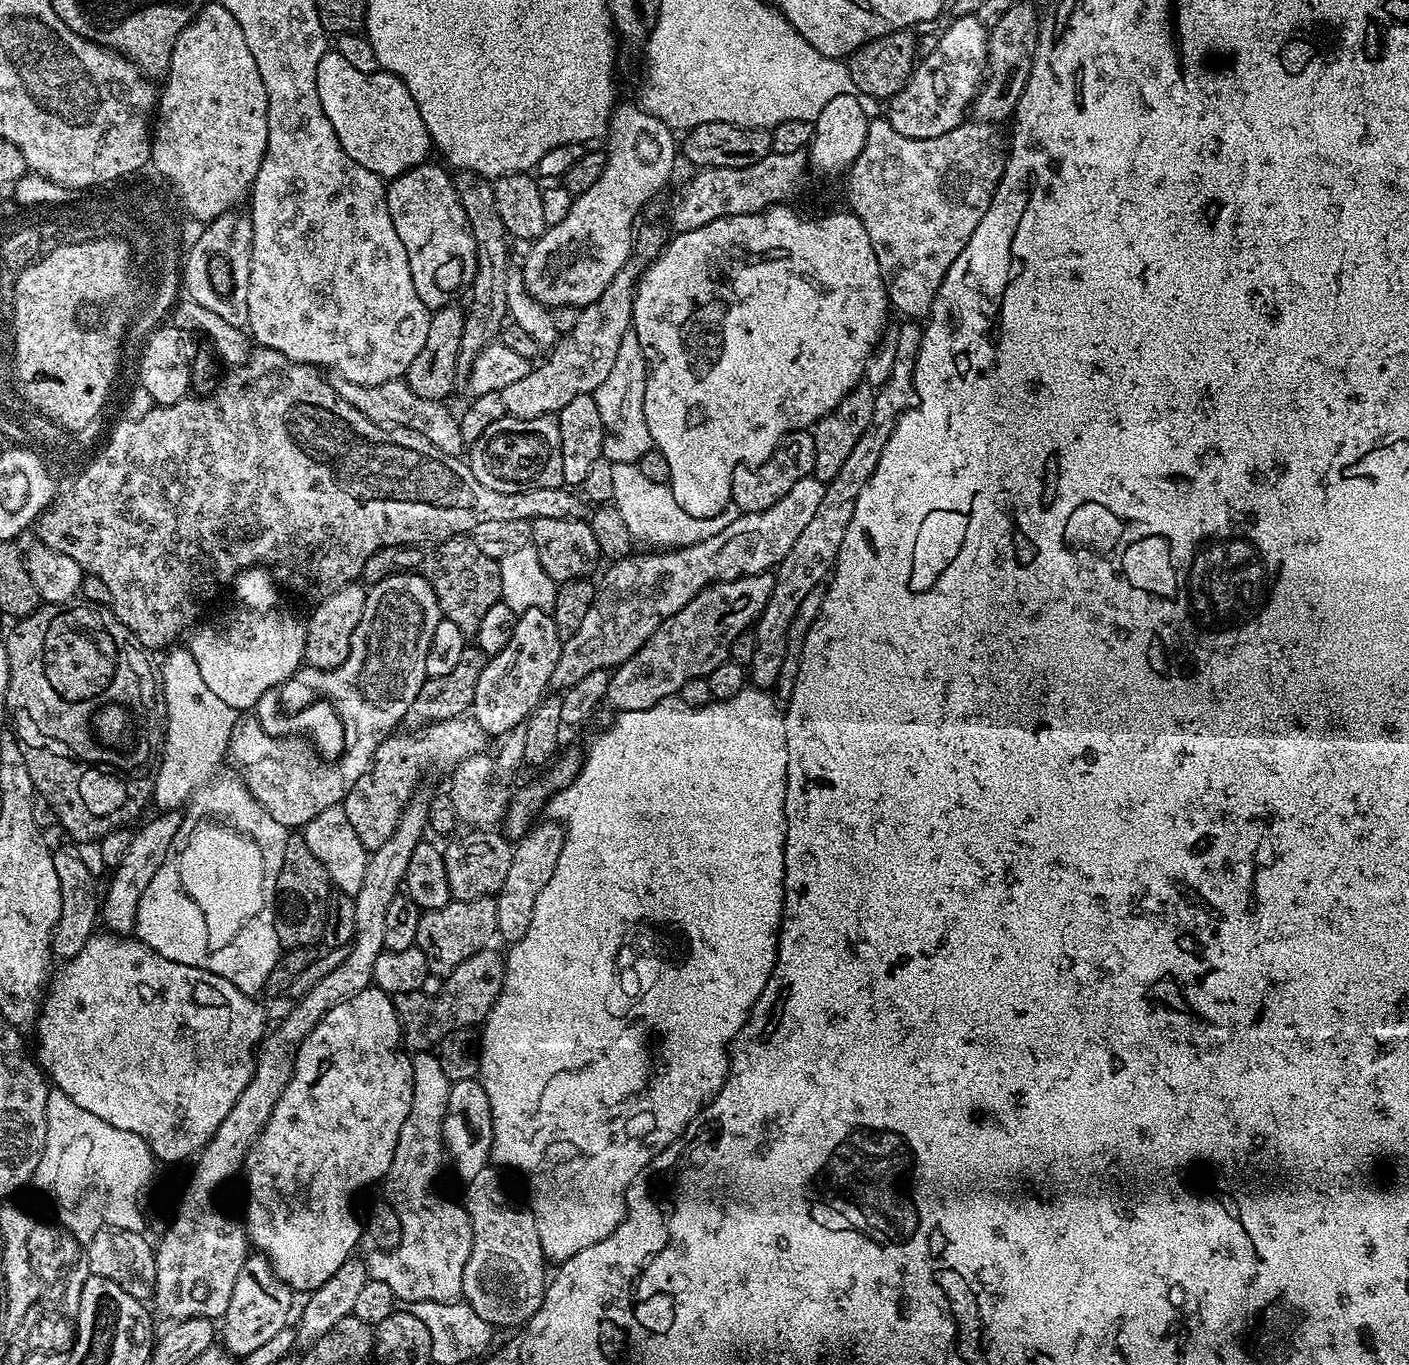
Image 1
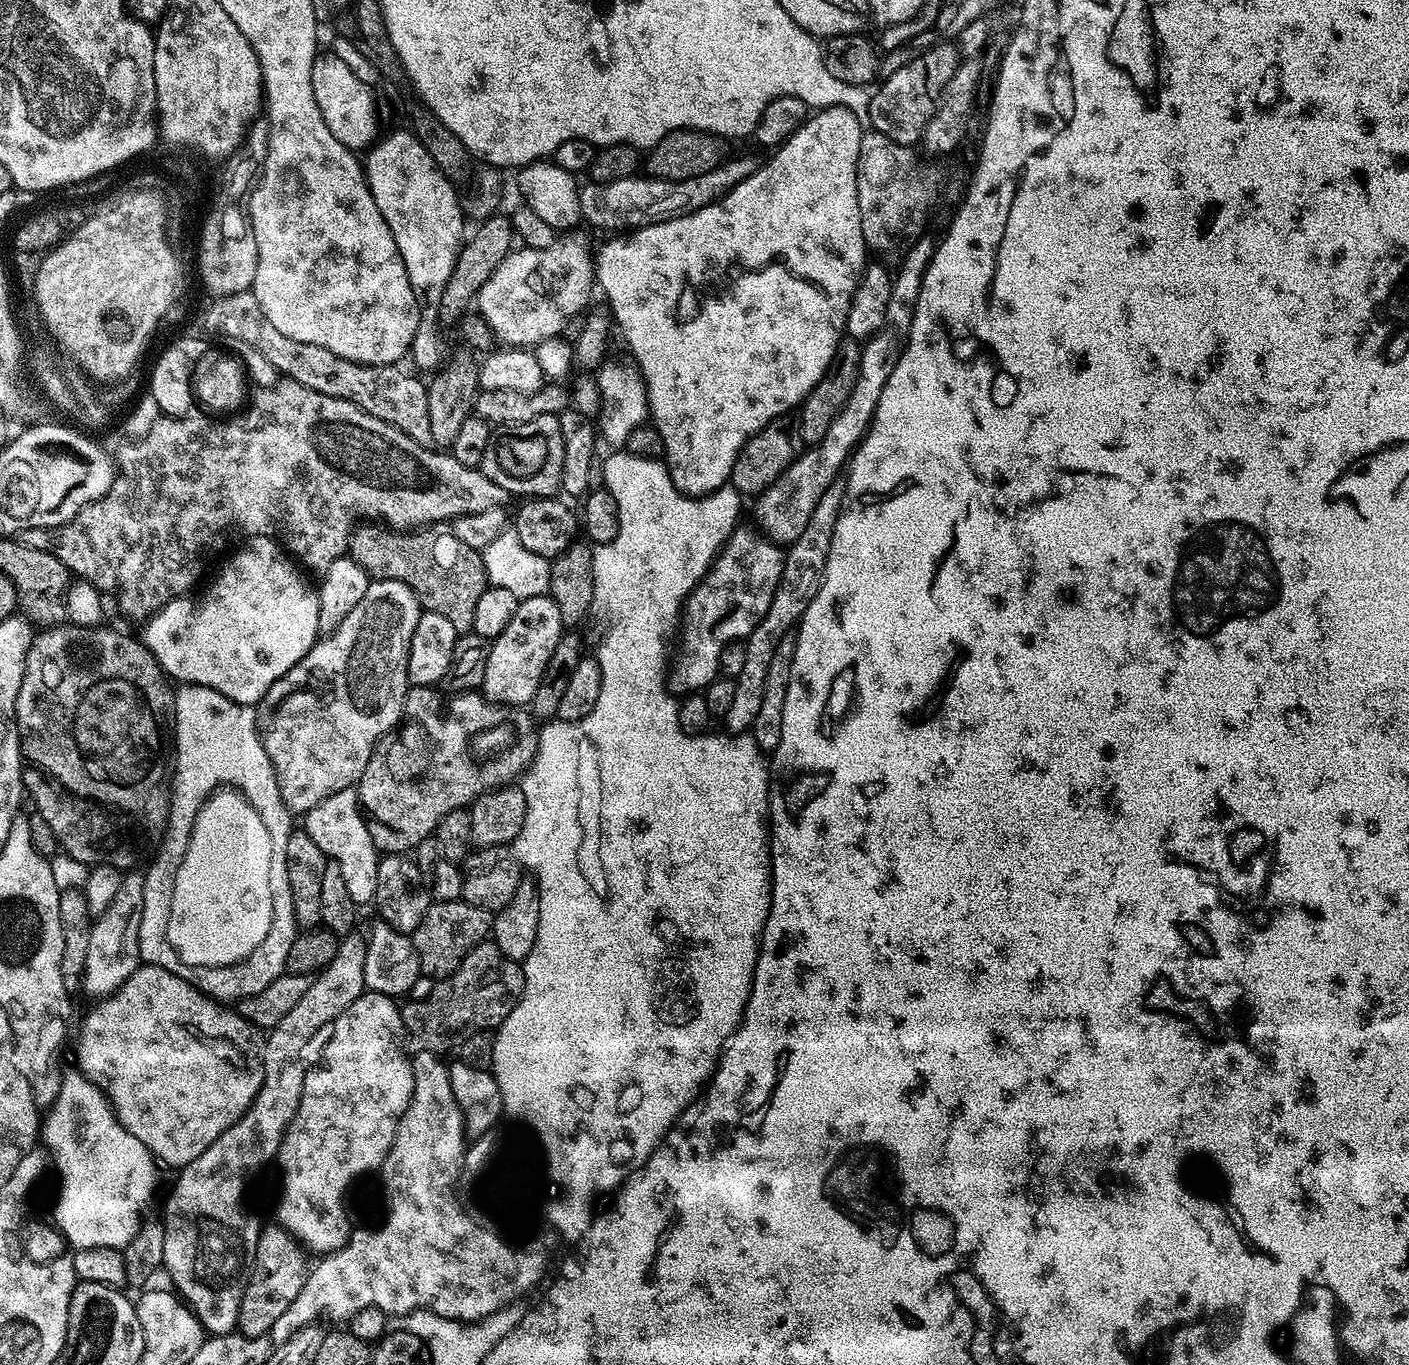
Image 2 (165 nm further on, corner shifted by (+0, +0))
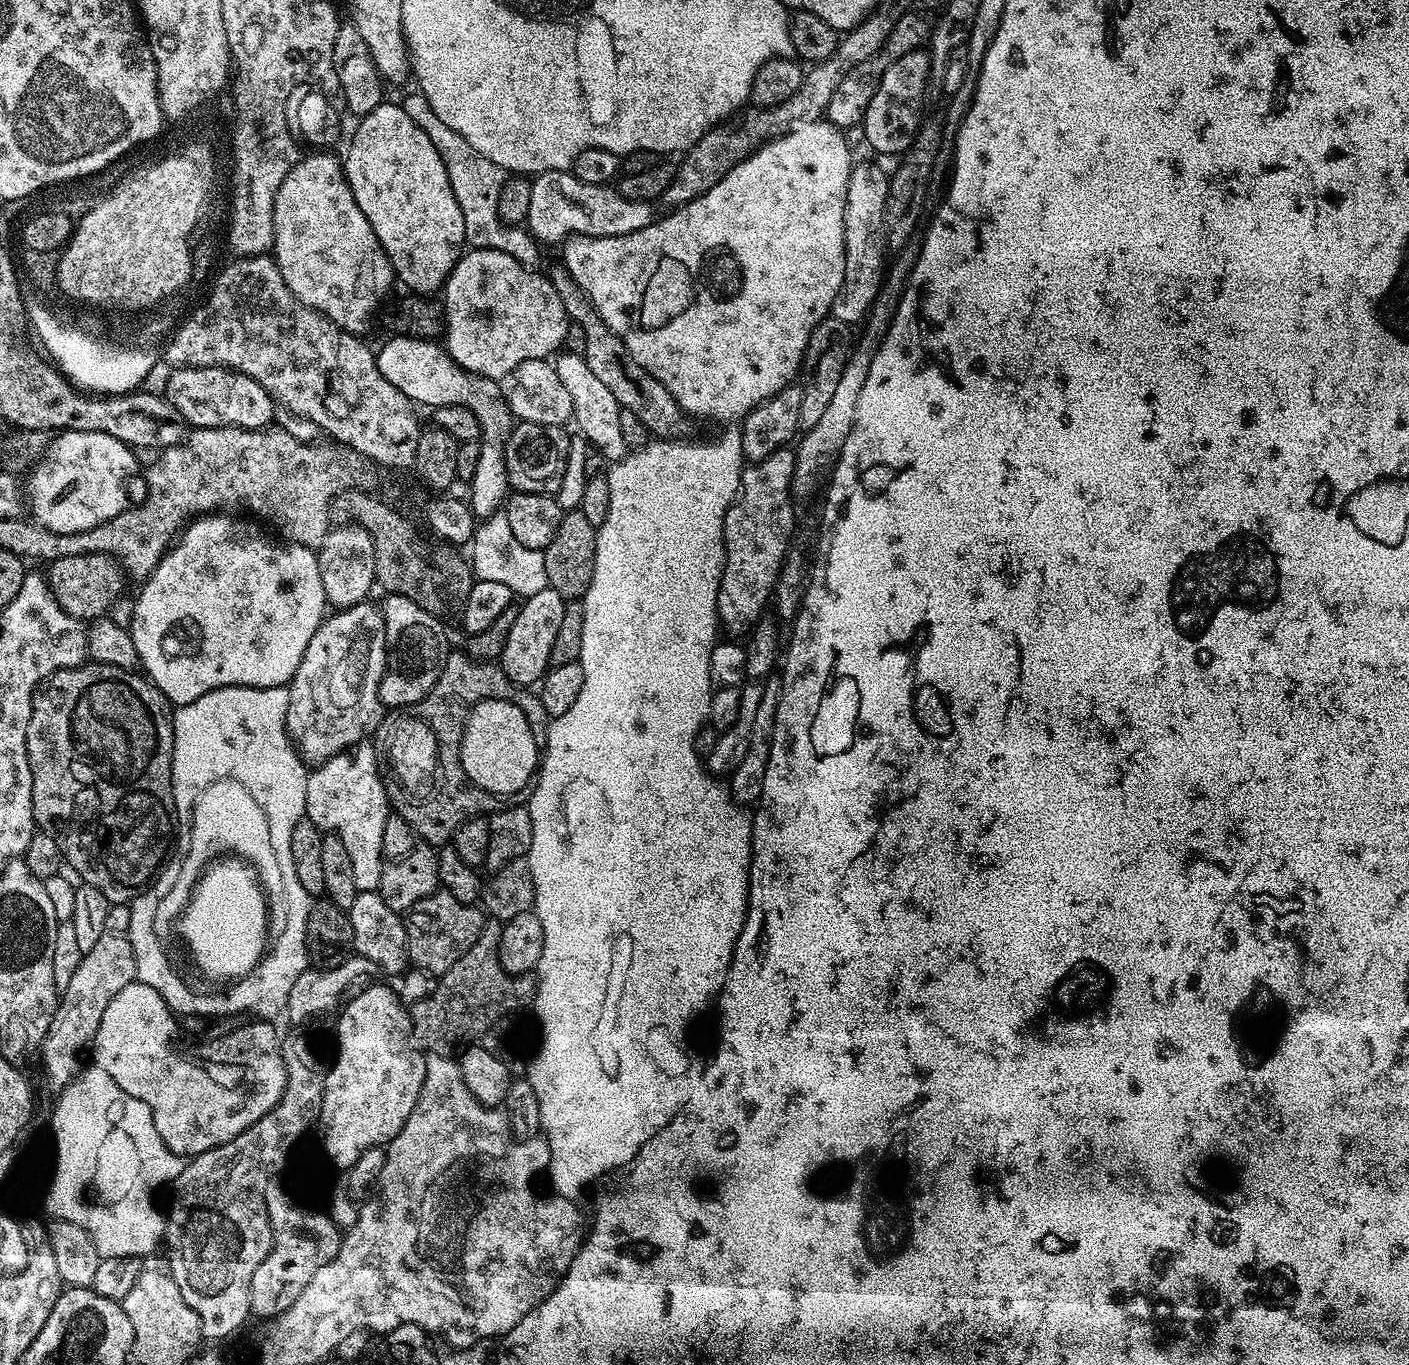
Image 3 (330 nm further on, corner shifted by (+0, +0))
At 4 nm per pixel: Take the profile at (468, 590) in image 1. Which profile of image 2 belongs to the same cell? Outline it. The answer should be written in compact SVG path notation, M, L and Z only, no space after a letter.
M360 522L348 535L347 555L352 557L372 580L393 580L402 582L416 596L421 609L434 614L442 614L454 625L458 634L472 632L474 626L474 609L478 598L482 598L484 589L489 587L488 575L484 569L483 555L477 549L466 546L448 526L420 526L415 530L401 530L384 522Z

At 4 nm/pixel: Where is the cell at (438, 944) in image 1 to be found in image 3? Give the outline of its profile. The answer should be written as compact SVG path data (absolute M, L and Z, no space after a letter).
M437 890L422 898L406 913L404 929L408 943L408 958L415 967L423 968L439 978L443 976L478 938L486 916L479 907L463 904L454 894Z

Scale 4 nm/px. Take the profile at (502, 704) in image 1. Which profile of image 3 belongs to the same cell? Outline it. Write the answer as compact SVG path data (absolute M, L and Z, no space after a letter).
M546 587L538 590L538 594L527 597L519 605L518 618L514 618L514 626L510 626L510 634L506 634L506 646L498 661L505 674L515 684L532 686L544 679L544 673L550 667L550 649L554 646L554 637L558 635L562 623L565 603L558 590Z

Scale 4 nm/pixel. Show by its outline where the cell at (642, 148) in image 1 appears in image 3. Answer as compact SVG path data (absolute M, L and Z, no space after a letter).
M473 248L465 251L452 267L452 272L444 283L443 296L442 344L458 366L476 375L503 381L504 377L512 373L514 366L527 360L543 360L551 357L568 336L570 321L562 306L562 298L558 290L554 290L552 281L543 271L529 270L510 254L498 249Z

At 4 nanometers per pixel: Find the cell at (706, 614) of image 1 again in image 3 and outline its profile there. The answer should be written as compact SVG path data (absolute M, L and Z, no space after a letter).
M785 446L766 458L749 463L740 473L738 502L733 503L724 519L724 573L720 579L716 619L729 637L740 638L761 623L764 607L774 596L776 578L790 551L788 539L796 528L792 509L792 474L796 453Z

